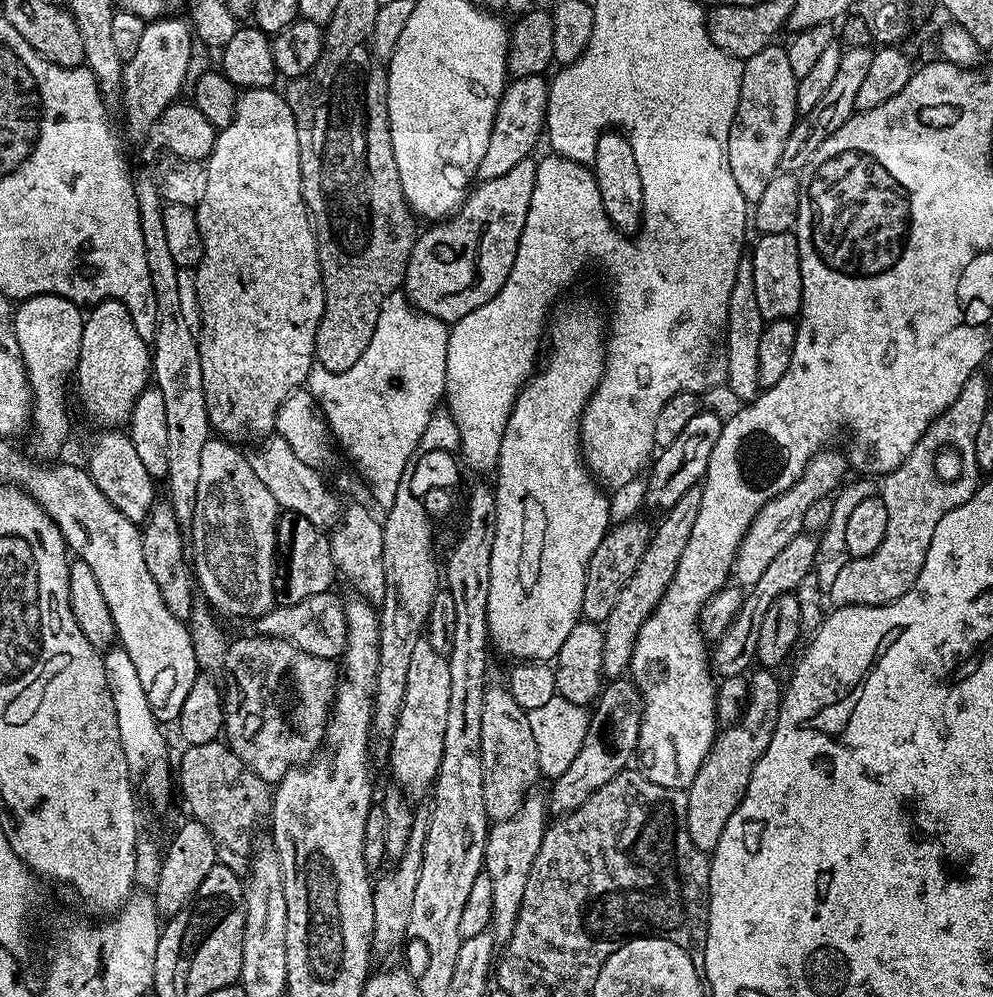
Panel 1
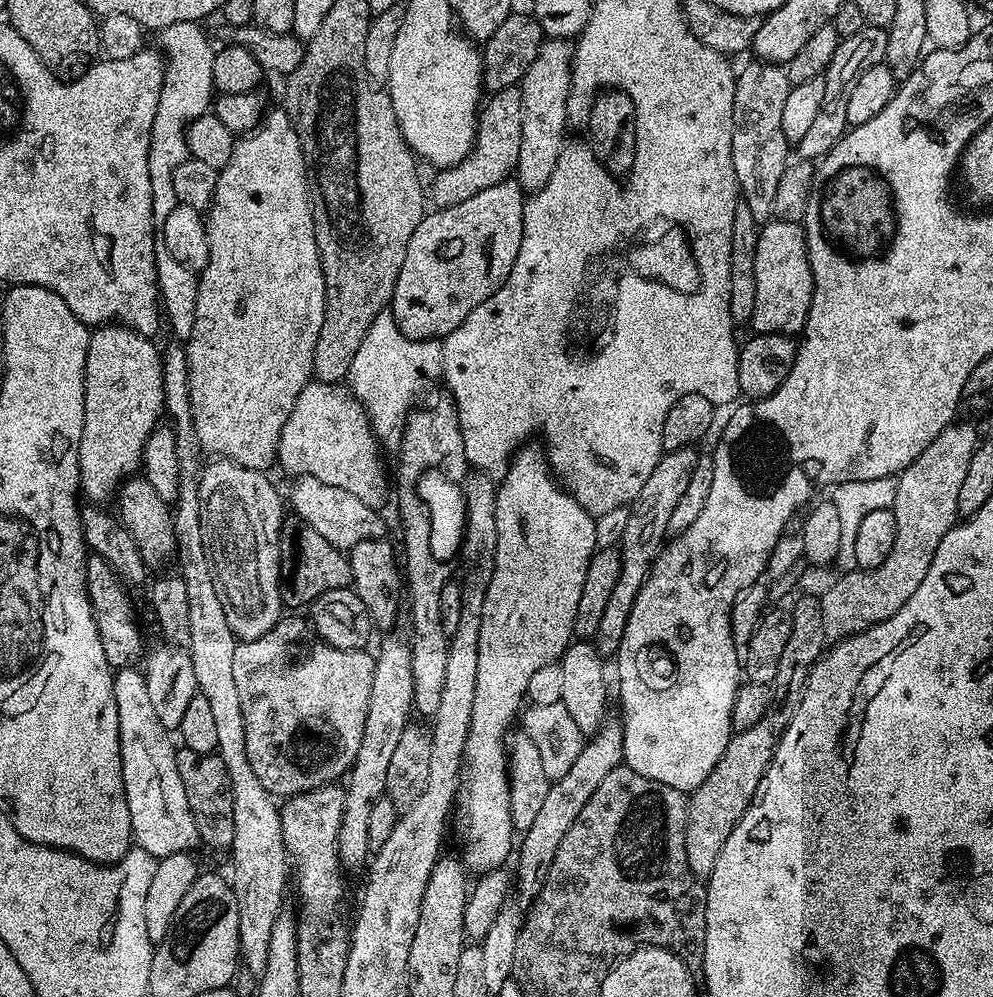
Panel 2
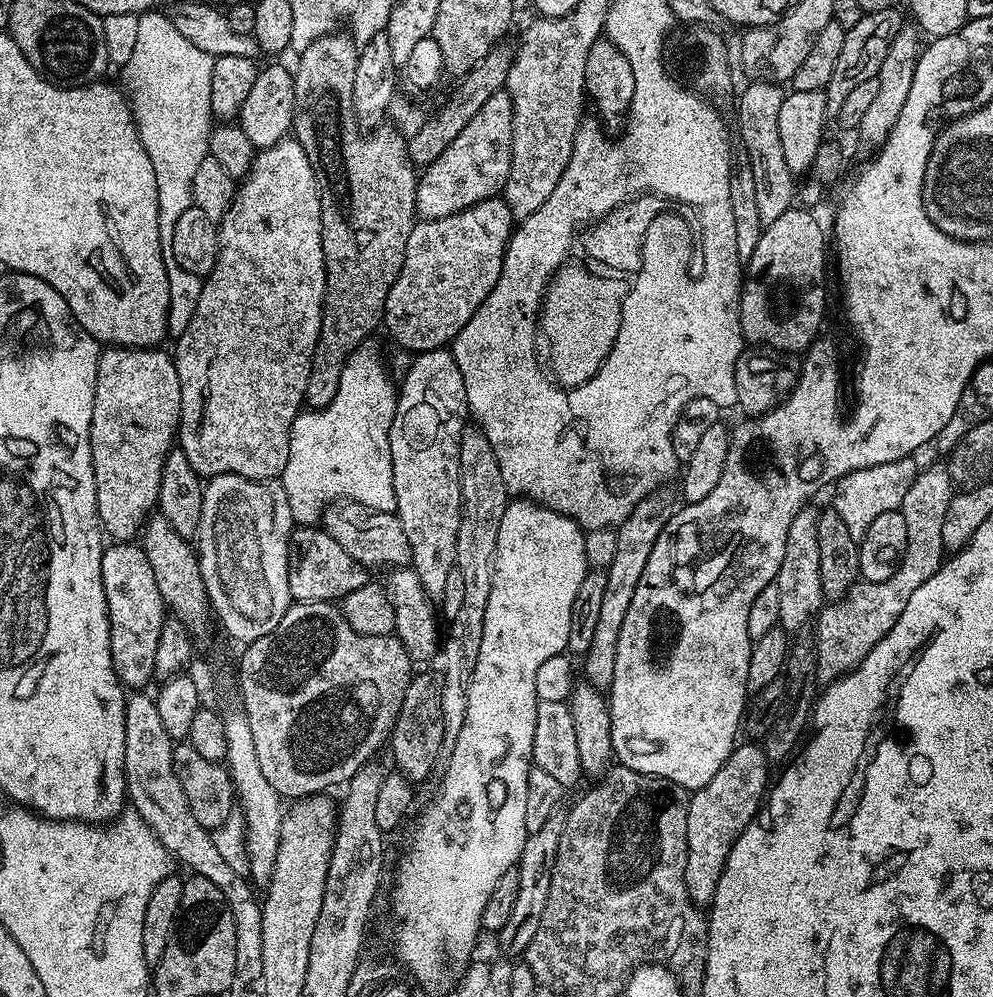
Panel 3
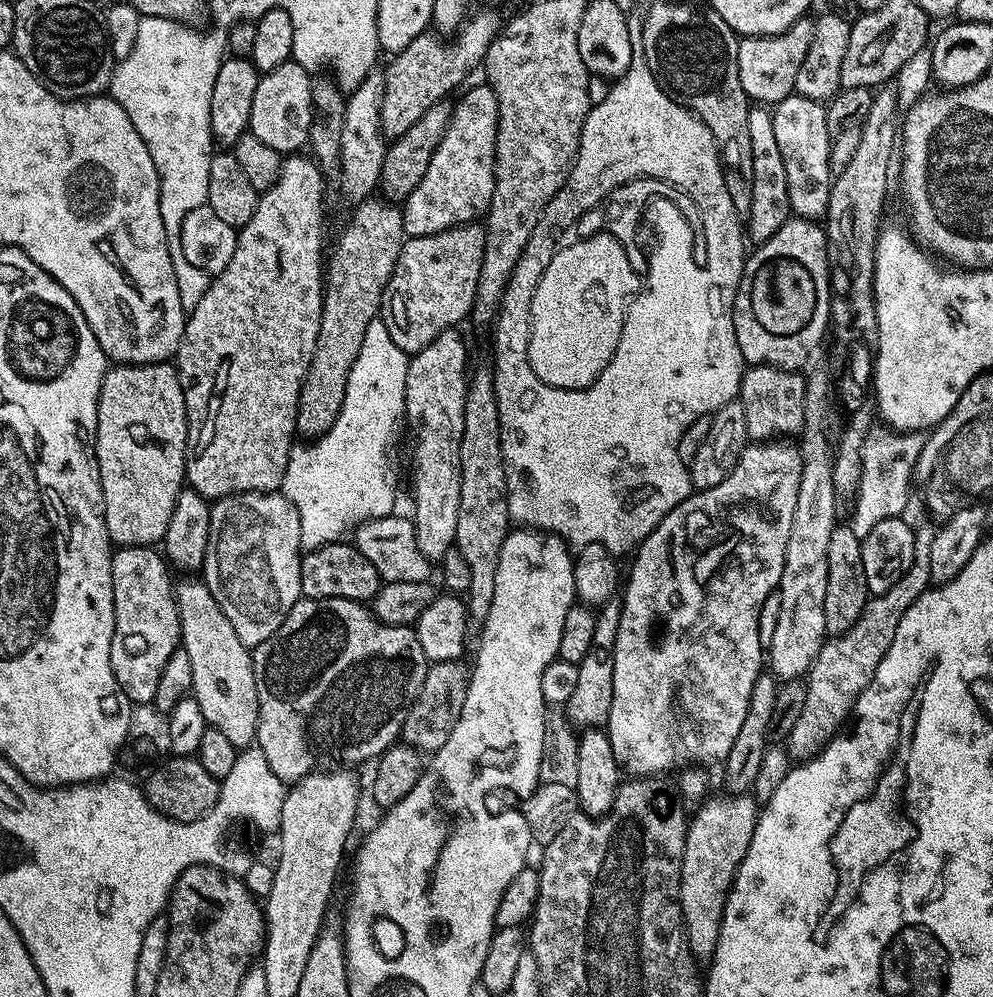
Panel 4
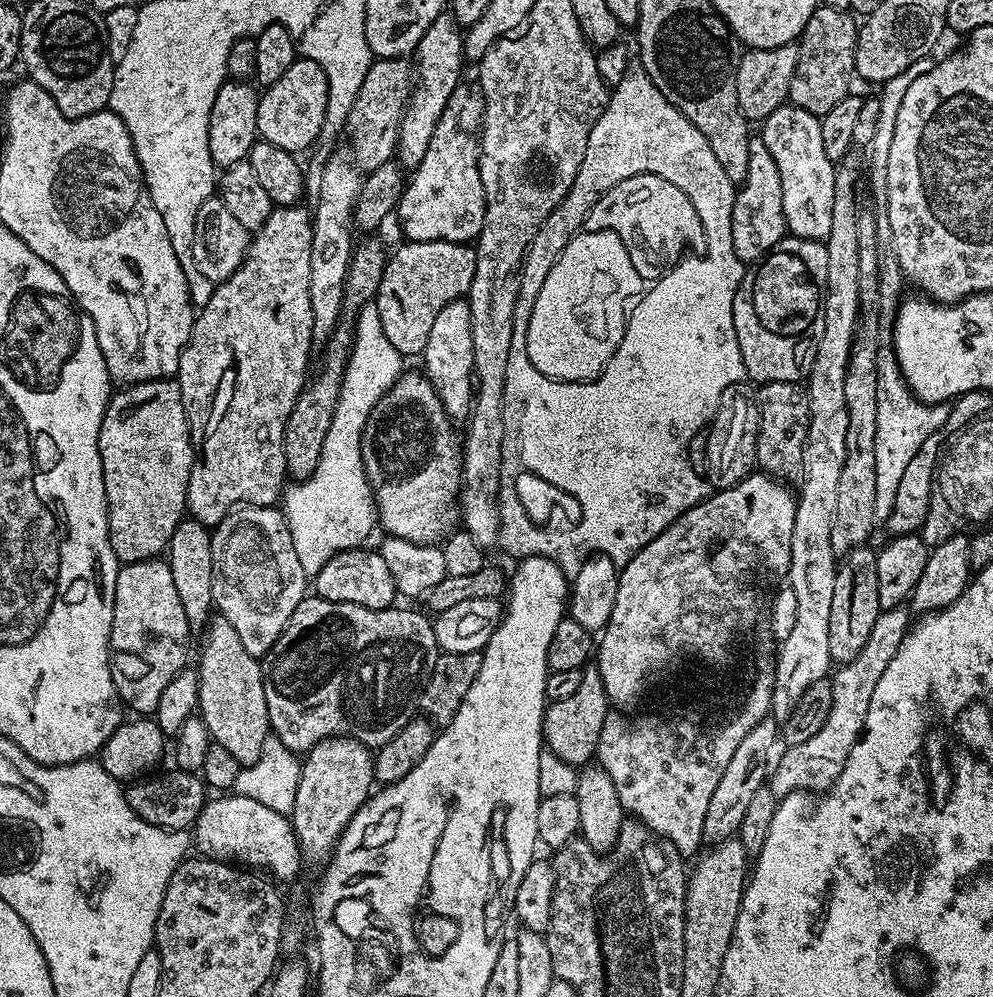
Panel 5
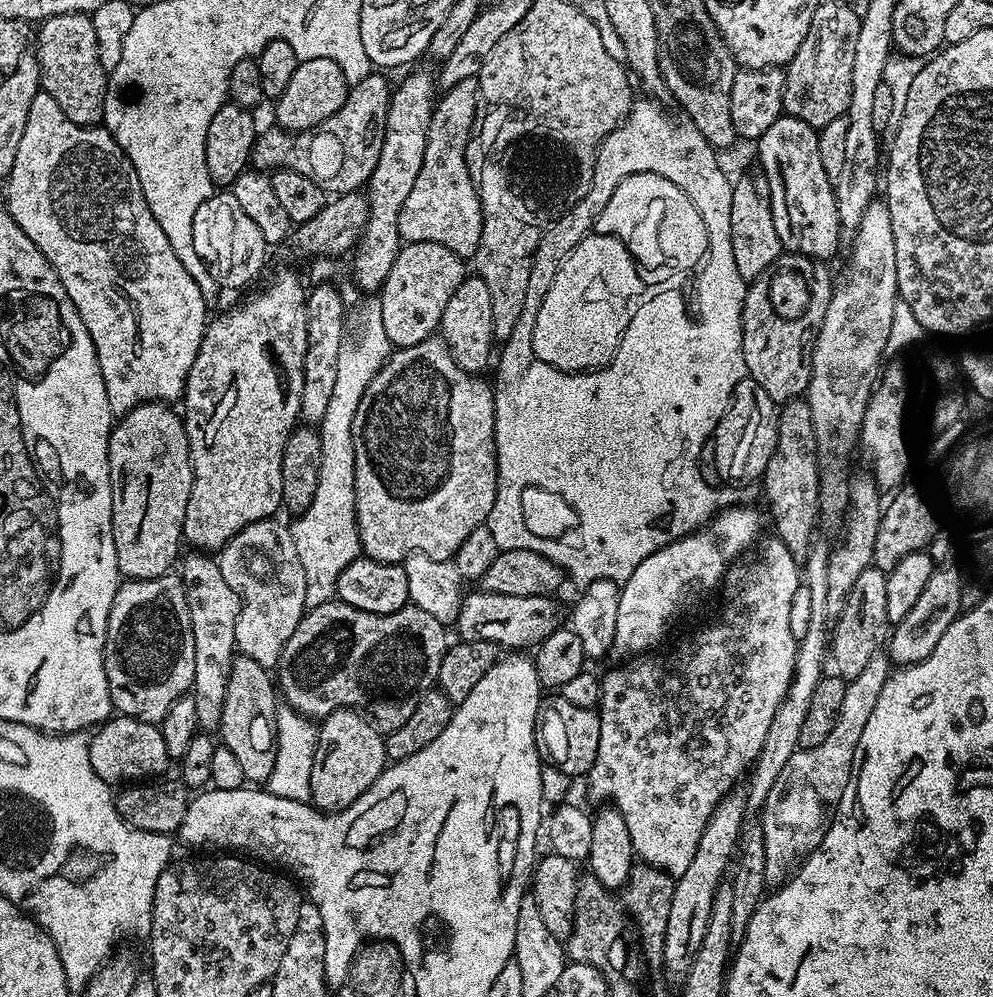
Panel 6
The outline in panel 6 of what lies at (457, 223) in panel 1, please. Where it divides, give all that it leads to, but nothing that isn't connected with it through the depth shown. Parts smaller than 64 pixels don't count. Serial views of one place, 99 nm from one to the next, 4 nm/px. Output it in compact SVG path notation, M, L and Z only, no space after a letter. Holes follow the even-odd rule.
M438 242L405 243L386 282L380 287L378 297L381 302L382 323L386 335L396 348L409 348L427 340L439 329L442 310L454 295L454 290L464 281L465 261L458 254L438 246Z

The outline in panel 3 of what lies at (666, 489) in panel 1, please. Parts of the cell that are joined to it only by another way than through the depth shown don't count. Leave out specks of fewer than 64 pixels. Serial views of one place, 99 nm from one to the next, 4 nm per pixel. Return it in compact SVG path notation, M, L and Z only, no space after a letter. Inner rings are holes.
M649 494L644 497L642 502L638 502L638 506L634 506L630 515L615 529L618 543L613 560L606 565L606 590L602 597L598 623L594 629L594 638L590 641L590 650L586 650L586 654L582 658L583 679L597 690L607 689L614 682L614 661L618 659L618 633L622 630L626 610L630 610L630 598L634 598L634 590L642 578L642 570L646 570L646 561L650 559L650 550L654 550L654 542L658 542L658 534L662 534L662 526L666 526L666 522L670 522L673 511L674 504L671 504L670 501L663 500L660 494Z

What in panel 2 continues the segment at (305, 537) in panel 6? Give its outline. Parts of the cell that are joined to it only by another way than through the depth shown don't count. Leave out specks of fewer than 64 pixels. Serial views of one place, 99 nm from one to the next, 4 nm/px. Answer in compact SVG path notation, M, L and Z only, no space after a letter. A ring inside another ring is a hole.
M311 380L302 393L294 402L294 410L290 410L290 418L286 418L286 426L282 426L282 438L278 442L279 467L293 472L293 477L313 476L318 478L326 486L338 486L342 490L350 490L354 498L362 498L374 509L381 507L380 503L390 496L390 476L384 473L384 460L380 457L382 445L372 433L372 424L364 413L364 408L359 400L352 395L351 391L344 390L338 386L321 384L319 381Z

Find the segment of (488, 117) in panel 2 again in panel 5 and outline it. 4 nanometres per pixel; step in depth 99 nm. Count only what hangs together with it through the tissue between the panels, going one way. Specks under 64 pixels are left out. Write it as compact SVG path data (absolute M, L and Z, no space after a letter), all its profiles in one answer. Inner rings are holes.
M462 82L454 90L454 94L450 94L450 102L446 102L446 110L442 110L442 118L438 118L434 138L430 138L430 146L420 165L411 173L400 199L398 217L400 216L400 228L404 231L405 241L441 240L455 244L468 244L480 235L484 221L484 187L480 177L480 128L483 125L484 95L479 83Z

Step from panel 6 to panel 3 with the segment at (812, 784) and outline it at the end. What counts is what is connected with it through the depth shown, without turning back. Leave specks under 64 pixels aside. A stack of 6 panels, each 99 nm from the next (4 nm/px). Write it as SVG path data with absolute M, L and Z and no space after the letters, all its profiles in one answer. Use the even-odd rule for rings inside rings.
M924 468L917 475L913 485L906 492L899 512L906 518L906 550L904 559L886 582L870 582L861 579L848 593L835 602L828 602L821 607L815 621L816 656L814 655L814 676L823 682L839 680L859 666L890 634L894 622L902 618L910 594L915 594L918 586L940 569L946 559L946 549L942 542L942 525L946 519L946 506L950 506L954 495L954 485L947 471L940 468Z

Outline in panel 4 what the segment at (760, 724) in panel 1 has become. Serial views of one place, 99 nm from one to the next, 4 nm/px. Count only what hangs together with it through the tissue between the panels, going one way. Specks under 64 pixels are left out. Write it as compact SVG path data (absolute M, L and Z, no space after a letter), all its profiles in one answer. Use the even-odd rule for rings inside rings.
M752 794L709 795L691 813L680 871L680 909L684 919L686 948L697 961L711 961L722 930L722 914L728 891L736 877L750 838L756 829L758 803Z

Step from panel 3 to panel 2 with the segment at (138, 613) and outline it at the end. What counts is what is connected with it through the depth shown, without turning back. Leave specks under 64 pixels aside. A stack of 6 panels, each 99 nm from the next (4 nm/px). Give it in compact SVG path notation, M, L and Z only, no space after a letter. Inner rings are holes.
M92 554L87 557L84 580L88 583L88 597L92 603L92 613L102 638L102 651L106 654L108 667L113 670L131 668L136 659L145 651L144 636L140 633L140 624L136 621L136 608L128 597L126 589L120 585L121 577L101 556Z

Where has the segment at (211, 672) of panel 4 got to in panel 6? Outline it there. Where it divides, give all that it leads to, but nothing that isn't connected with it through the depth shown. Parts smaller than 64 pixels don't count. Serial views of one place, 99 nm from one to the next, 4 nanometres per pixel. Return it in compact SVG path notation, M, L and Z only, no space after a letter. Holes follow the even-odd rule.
M237 655L228 675L226 702L222 706L218 736L221 736L219 739L223 747L232 751L234 759L241 764L245 781L256 786L267 782L274 770L277 707L278 688L274 683L273 673L258 666L254 658Z

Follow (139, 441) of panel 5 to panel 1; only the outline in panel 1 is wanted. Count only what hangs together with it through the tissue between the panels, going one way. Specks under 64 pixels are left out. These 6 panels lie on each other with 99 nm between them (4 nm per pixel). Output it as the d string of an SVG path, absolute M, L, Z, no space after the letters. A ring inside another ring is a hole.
M104 300L101 304L91 305L84 317L82 326L82 342L78 350L78 362L74 373L74 384L80 387L80 400L92 420L108 430L116 430L127 425L130 414L134 410L134 402L138 402L138 394L149 387L152 375L152 354L149 341L138 334L138 326L134 326L134 318L130 310L117 300Z

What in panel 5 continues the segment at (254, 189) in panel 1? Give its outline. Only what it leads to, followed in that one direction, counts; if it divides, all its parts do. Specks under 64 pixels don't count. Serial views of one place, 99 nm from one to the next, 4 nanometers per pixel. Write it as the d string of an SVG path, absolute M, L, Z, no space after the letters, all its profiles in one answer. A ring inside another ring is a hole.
M293 206L290 208L273 207L270 218L251 237L248 252L244 256L242 266L230 274L228 280L215 285L212 289L210 302L195 313L192 321L192 333L188 344L182 350L180 359L180 371L178 383L180 386L180 397L186 410L188 429L192 435L192 451L194 459L192 462L192 473L188 483L188 507L191 519L202 522L209 526L215 526L223 522L229 512L241 507L253 504L272 506L281 499L286 488L286 469L284 466L284 431L286 422L290 418L290 410L294 410L294 402L303 390L308 372L308 355L314 352L312 347L312 327L314 318L310 310L310 242L312 241L312 218L309 209L304 206Z

